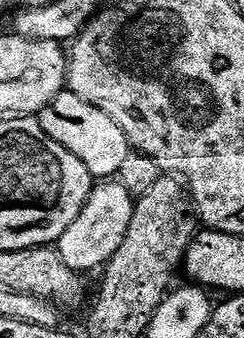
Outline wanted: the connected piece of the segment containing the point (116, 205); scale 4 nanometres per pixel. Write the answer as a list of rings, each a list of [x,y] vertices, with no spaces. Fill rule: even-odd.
[[[107,180],[96,185],[85,208],[81,208],[81,216],[77,216],[77,220],[73,220],[73,224],[69,224],[66,232],[59,237],[57,249],[65,264],[80,272],[98,271],[106,267],[117,248],[121,248],[121,240],[125,240],[125,232],[134,211],[135,202],[131,194],[118,180]]]

